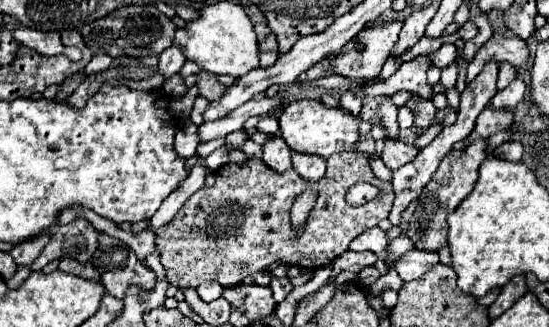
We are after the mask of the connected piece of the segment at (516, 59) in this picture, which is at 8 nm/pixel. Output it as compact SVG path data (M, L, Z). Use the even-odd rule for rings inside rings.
M493 35L483 47L481 51L475 55L473 63L469 63L467 67L467 77L465 77L465 85L469 81L473 81L477 77L477 73L483 69L483 65L489 59L505 59L507 63L515 65L515 69L523 71L529 67L529 47L523 39L517 37L503 37L503 35Z

